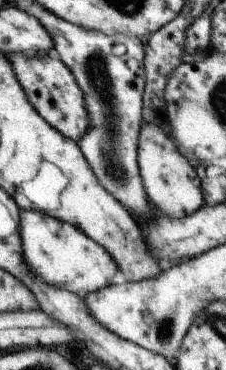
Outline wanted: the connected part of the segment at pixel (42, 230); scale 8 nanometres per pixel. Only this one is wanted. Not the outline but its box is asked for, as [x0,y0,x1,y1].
[18,210,119,295]

